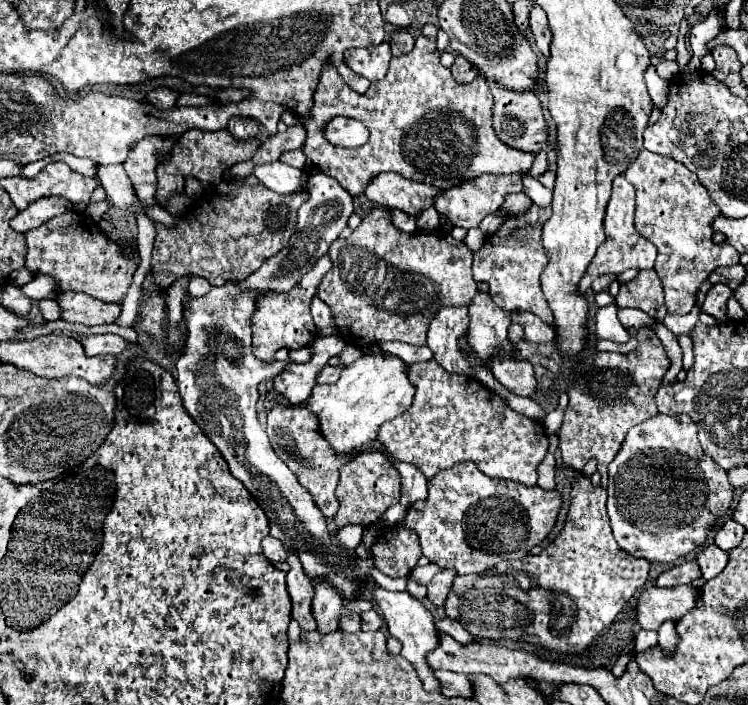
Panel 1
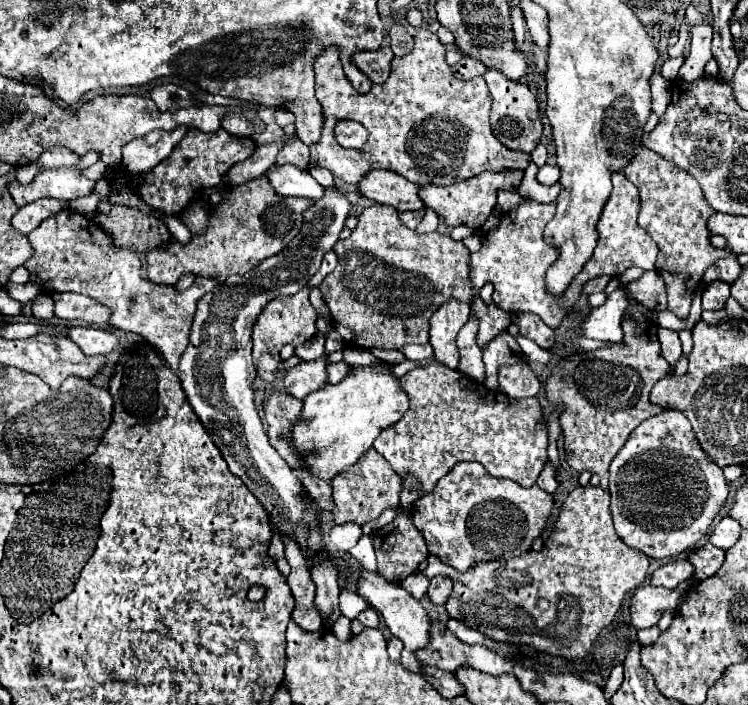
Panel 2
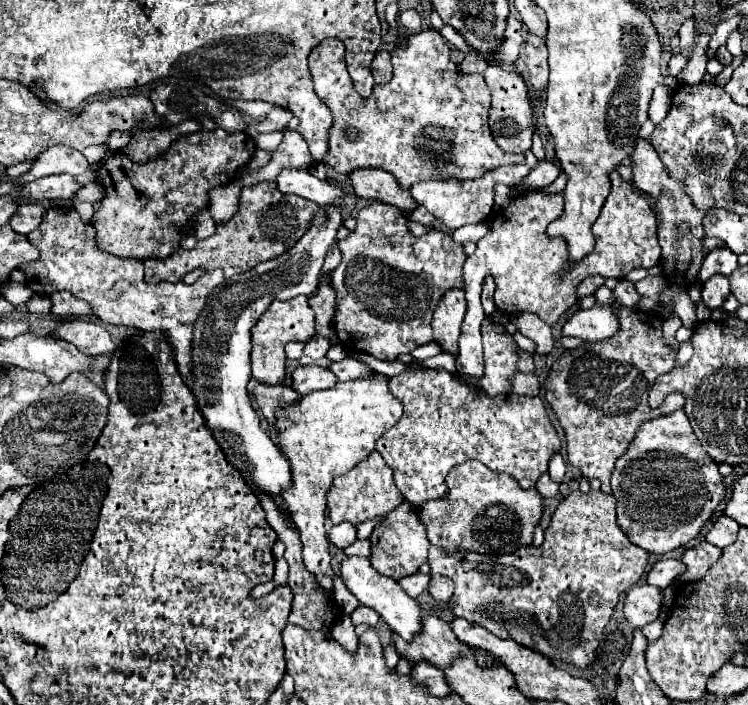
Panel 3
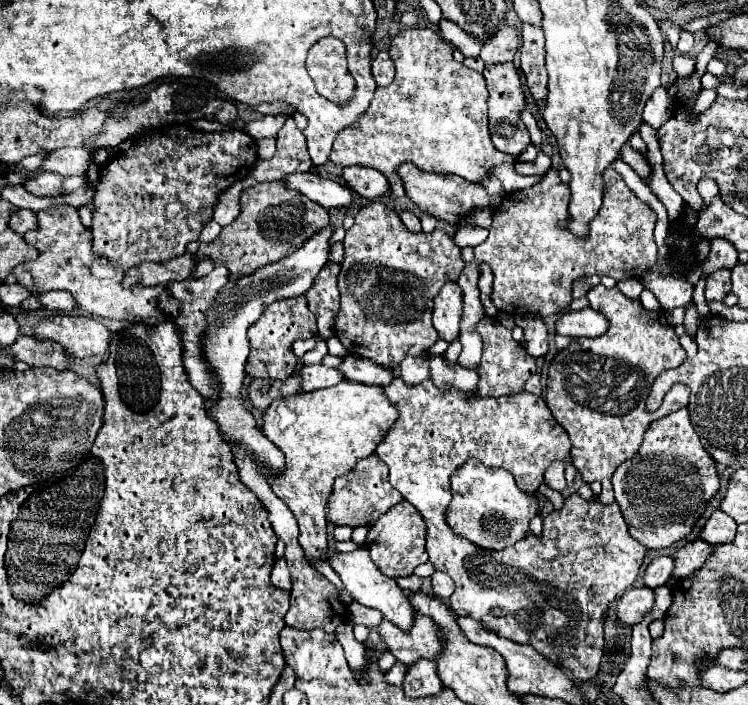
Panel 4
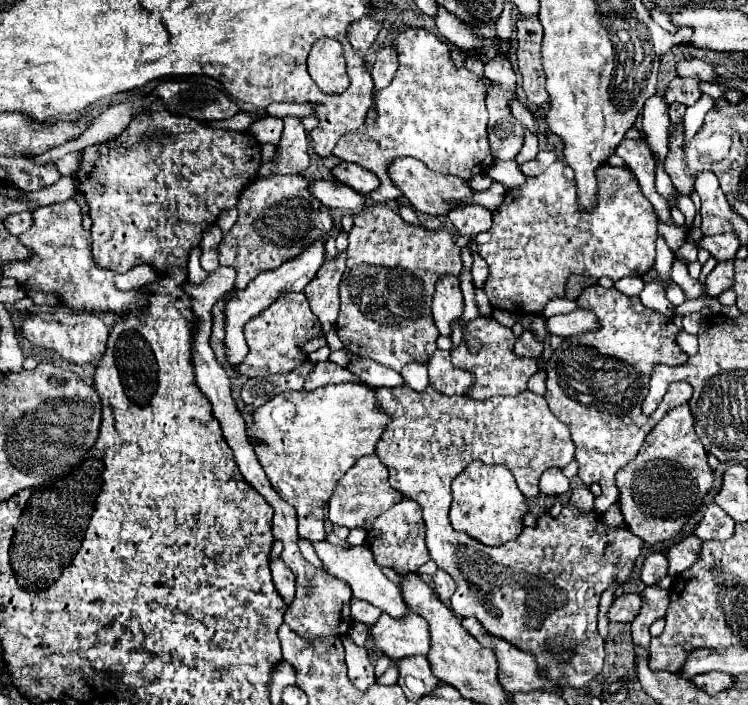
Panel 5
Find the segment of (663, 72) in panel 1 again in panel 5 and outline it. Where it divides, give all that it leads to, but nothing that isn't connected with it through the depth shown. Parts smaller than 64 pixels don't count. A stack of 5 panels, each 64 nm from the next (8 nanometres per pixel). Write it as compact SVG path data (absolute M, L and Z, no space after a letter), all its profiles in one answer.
M694 58L692 62L682 60L682 62L676 64L676 68L678 68L680 76L692 76L692 78L696 76L696 78L700 78L704 82L712 82L712 80L720 80L722 78L718 72L714 72L714 68L708 62L700 60L700 58Z

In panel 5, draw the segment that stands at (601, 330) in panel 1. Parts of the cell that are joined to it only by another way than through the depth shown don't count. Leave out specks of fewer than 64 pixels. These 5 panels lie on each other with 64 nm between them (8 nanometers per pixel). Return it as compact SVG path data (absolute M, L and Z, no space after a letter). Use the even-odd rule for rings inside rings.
M628 276L628 278L622 278L616 282L616 288L622 290L624 294L628 296L638 296L644 288L644 280L640 276ZM574 310L570 314L546 318L546 328L556 336L574 336L596 328L596 316L592 316L592 312L588 310Z

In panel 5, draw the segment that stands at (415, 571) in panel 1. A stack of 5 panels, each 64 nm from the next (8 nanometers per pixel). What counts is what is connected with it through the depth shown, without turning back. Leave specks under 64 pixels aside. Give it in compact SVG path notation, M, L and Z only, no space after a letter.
M400 386L400 388L372 388L374 394L376 394L376 402L378 406L384 408L384 412L390 416L390 424L386 426L386 430L382 432L382 438L378 440L376 444L376 454L378 458L386 464L388 472L390 472L390 484L392 488L396 488L398 492L404 494L404 498L410 498L410 500L416 500L420 506L422 506L422 512L424 512L424 522L426 522L426 544L428 544L428 550L430 550L430 558L436 562L436 566L444 572L448 572L454 582L458 584L456 592L454 592L454 604L452 604L452 610L456 616L460 618L466 618L466 616L474 616L478 618L478 622L492 634L492 636L498 636L498 638L504 638L506 642L510 642L512 646L520 648L522 652L528 652L532 656L536 656L536 662L538 662L538 670L544 678L548 680L554 680L554 682L568 682L570 688L584 688L588 686L588 682L598 676L602 672L602 664L604 664L604 640L600 638L598 634L598 628L596 628L596 616L598 616L598 602L600 602L600 596L602 592L618 578L620 584L624 584L634 568L634 560L636 556L640 554L640 548L642 548L642 540L636 538L634 534L630 534L624 526L620 528L606 528L604 526L604 520L600 516L596 516L594 512L590 514L580 514L570 502L566 504L566 508L562 510L562 514L558 518L552 518L550 514L544 514L538 518L538 524L534 528L522 528L520 536L512 542L506 542L502 546L486 546L478 540L474 540L472 536L468 534L460 534L452 528L450 524L450 518L448 518L448 512L450 512L450 502L452 502L452 494L450 494L450 484L452 480L474 460L482 460L486 464L504 464L512 476L516 478L516 484L520 488L520 492L524 494L526 502L532 502L538 498L540 490L538 490L538 480L542 476L542 472L546 472L548 468L554 468L554 466L560 466L564 468L566 464L570 464L574 460L574 442L570 440L568 436L568 430L566 426L548 410L548 404L544 400L544 396L538 396L538 394L532 394L532 392L522 392L520 396L516 398L504 398L504 396L492 396L488 400L472 400L468 396L446 396L446 394L440 394L432 388L428 388L426 392L414 392L410 390L408 386Z

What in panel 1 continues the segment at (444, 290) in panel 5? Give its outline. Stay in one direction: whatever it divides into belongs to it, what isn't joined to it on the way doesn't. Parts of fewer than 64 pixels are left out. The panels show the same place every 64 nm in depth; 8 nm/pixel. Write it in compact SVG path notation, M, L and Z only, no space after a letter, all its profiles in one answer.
M442 308L428 328L428 348L434 352L434 360L442 364L444 370L466 374L468 360L462 358L458 348L458 338L468 330L468 308Z

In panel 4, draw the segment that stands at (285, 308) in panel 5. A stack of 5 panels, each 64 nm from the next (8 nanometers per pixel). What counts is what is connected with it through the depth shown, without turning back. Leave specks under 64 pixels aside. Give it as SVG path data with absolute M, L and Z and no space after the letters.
M306 296L276 300L270 304L264 314L248 328L250 356L246 362L246 374L252 378L278 378L286 380L298 366L298 358L292 352L294 340L314 338L318 334L316 316L308 310Z

